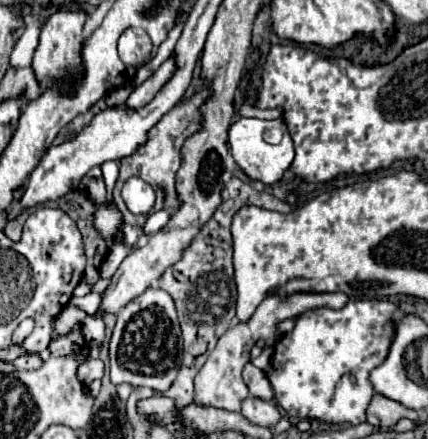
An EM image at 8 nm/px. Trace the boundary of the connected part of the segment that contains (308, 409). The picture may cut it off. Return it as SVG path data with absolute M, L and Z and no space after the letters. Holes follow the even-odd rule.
M350 298L342 309L320 307L298 315L294 329L274 343L272 371L268 377L278 405L298 419L364 423L366 407L374 397L368 377L388 355L396 313L398 303L389 300ZM326 329L330 331L324 345Z

